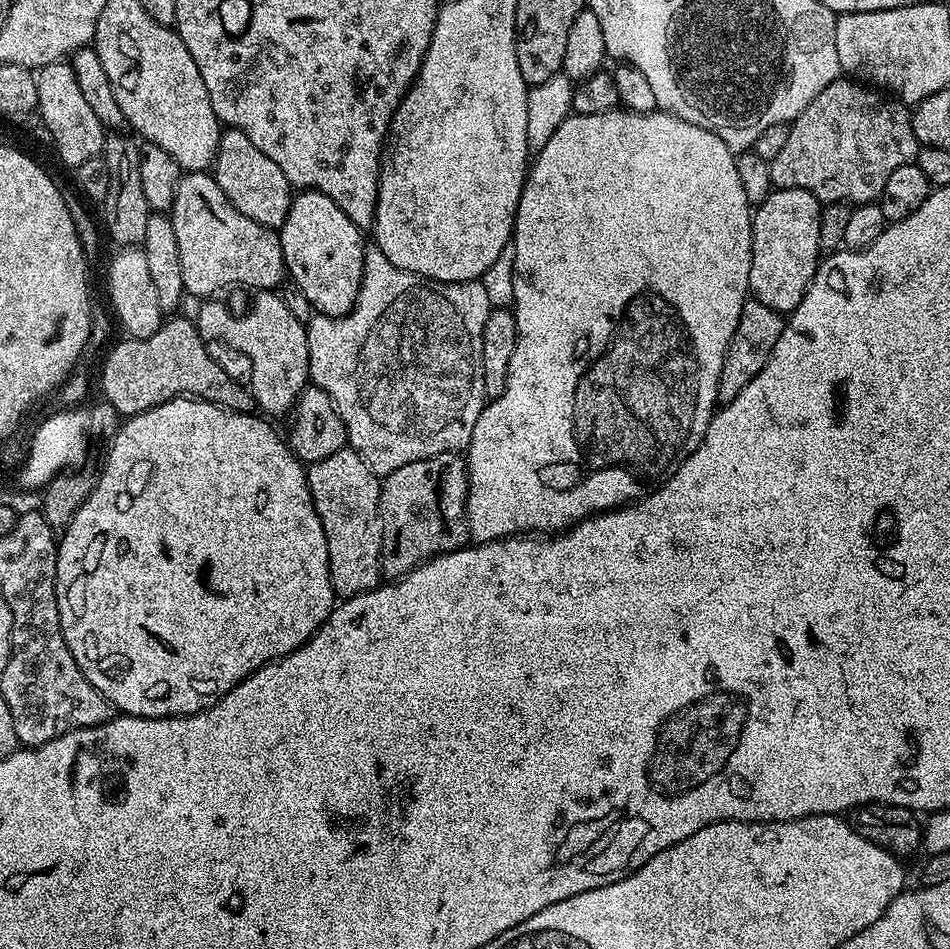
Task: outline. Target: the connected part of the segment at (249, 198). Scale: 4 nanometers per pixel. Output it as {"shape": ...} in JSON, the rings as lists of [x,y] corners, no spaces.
{"shape":[[[225,127],[221,131],[214,175],[222,194],[226,194],[228,201],[242,214],[246,214],[246,218],[254,218],[254,222],[273,230],[280,229],[286,222],[294,189],[286,174],[282,174],[278,165],[270,162],[270,158],[266,158],[266,154],[262,154],[262,150],[258,150],[258,146],[254,146],[254,142],[242,134],[242,130]]]}

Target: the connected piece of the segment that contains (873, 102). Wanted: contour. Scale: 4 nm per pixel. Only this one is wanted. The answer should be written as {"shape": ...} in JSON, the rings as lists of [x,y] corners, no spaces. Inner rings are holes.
{"shape":[[[852,78],[830,82],[830,86],[826,86],[826,90],[822,90],[822,94],[798,114],[788,129],[790,138],[786,138],[786,147],[779,152],[778,158],[770,161],[773,185],[806,190],[824,206],[834,203],[855,206],[879,201],[886,178],[890,178],[898,166],[913,163],[922,147],[916,141],[911,111],[899,99],[889,98]]]}

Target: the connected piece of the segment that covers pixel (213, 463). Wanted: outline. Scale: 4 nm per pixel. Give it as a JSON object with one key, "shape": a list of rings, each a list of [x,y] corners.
{"shape":[[[177,398],[168,400],[165,404],[154,406],[137,416],[129,416],[121,423],[120,432],[107,445],[108,457],[104,460],[104,469],[96,476],[96,485],[91,494],[82,502],[78,514],[63,529],[58,540],[56,553],[58,554],[58,566],[56,567],[56,597],[58,598],[58,614],[60,615],[60,629],[66,638],[66,646],[70,646],[70,654],[78,662],[82,674],[91,684],[111,702],[113,709],[129,716],[190,716],[193,712],[200,712],[211,704],[216,704],[234,686],[238,686],[248,676],[255,674],[263,664],[271,664],[284,656],[290,655],[302,645],[312,639],[325,620],[331,614],[334,607],[334,593],[330,582],[330,570],[328,569],[328,547],[326,546],[326,534],[322,530],[322,522],[316,513],[316,507],[312,501],[312,492],[308,489],[308,473],[301,460],[292,453],[285,437],[280,436],[267,424],[267,419],[256,414],[246,412],[230,412],[227,408],[221,408],[218,404],[210,404],[206,400],[195,398]]]}

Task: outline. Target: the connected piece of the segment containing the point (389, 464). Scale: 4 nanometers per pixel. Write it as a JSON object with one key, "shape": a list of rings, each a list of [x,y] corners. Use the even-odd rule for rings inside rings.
{"shape":[[[375,242],[369,243],[364,250],[364,269],[360,293],[356,305],[345,316],[313,315],[307,321],[308,329],[308,374],[311,383],[330,394],[330,402],[338,410],[342,422],[346,426],[348,444],[352,451],[360,455],[370,466],[370,470],[383,478],[390,475],[398,466],[406,466],[410,462],[418,462],[422,458],[430,458],[443,452],[463,453],[474,434],[474,422],[478,422],[478,414],[482,414],[486,397],[482,382],[482,330],[486,330],[486,318],[493,306],[487,300],[486,290],[480,280],[470,280],[467,284],[447,284],[441,280],[431,280],[413,272],[402,270],[382,254]]]}

